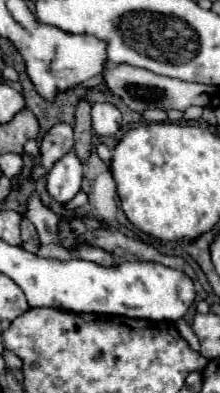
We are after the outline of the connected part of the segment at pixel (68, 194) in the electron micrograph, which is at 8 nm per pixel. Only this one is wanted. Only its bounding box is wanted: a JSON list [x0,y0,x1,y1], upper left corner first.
[47,152,83,204]

